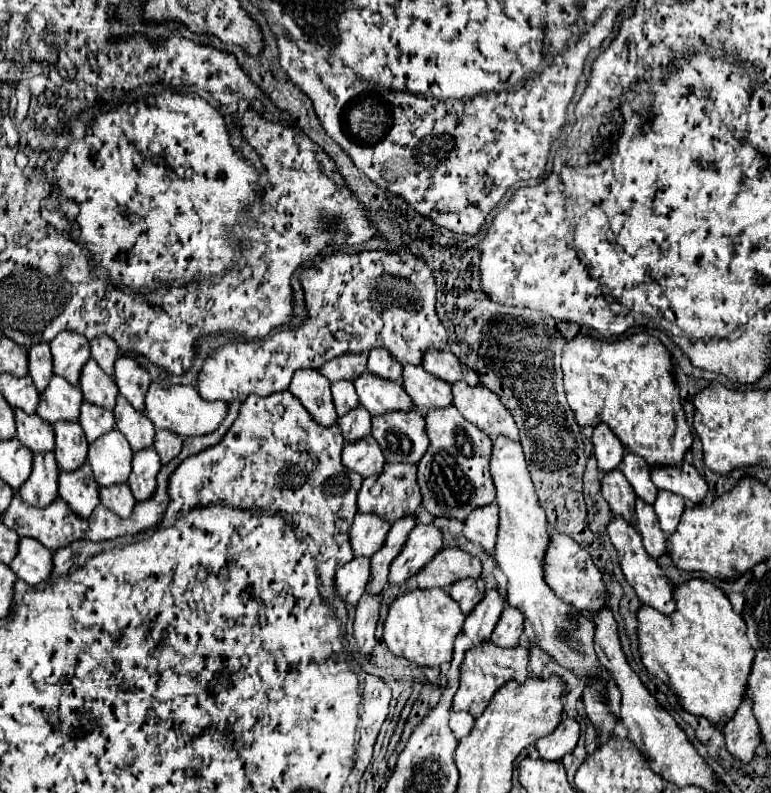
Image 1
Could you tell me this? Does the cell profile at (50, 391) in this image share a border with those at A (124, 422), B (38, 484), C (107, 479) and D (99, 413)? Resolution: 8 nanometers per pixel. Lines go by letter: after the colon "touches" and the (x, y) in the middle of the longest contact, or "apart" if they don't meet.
A: apart
B: apart
C: apart
D: touches (79, 411)

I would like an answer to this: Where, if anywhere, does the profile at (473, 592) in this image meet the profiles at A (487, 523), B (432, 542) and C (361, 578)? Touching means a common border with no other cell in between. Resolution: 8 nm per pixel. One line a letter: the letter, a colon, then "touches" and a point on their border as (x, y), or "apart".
A: apart
B: apart
C: apart

